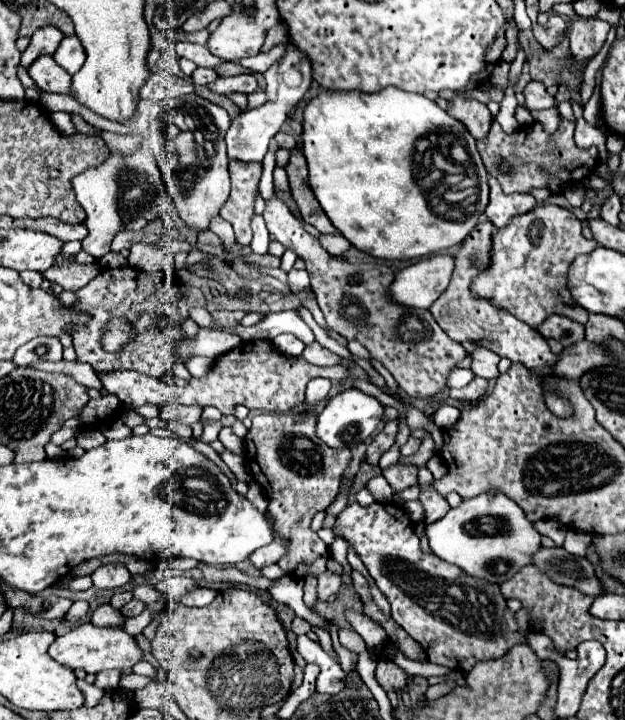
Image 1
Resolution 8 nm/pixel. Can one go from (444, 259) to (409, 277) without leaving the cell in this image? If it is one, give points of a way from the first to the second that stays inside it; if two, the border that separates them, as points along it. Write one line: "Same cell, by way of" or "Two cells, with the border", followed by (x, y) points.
Same cell, by way of (426, 267)

